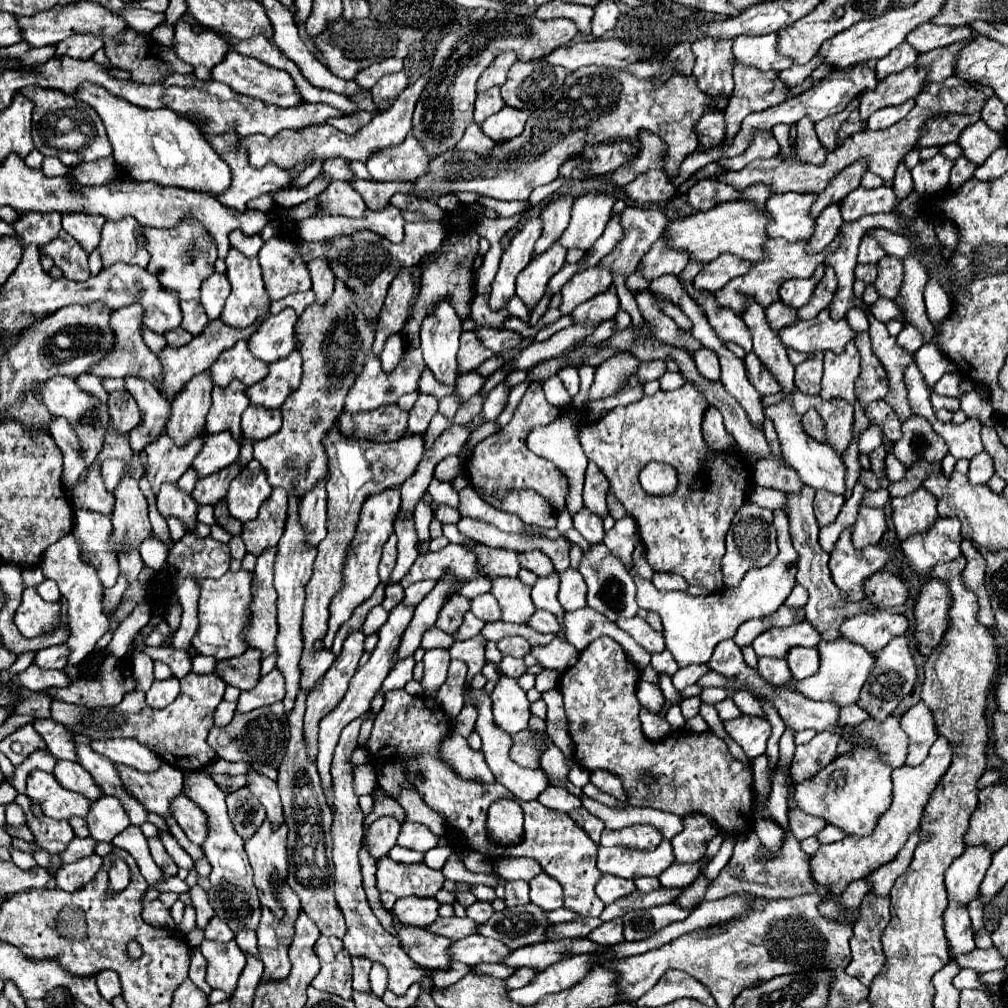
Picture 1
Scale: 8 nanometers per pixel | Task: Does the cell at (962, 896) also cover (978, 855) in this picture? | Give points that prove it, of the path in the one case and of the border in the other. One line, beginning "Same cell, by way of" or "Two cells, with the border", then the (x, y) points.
Same cell, by way of (961, 875)

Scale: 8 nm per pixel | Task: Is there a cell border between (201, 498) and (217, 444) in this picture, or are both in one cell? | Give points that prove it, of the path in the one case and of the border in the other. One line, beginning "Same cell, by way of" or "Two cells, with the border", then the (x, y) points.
Two cells, with the border (199, 478), (216, 473), (220, 469), (225, 469), (228, 465), (233, 465), (239, 460)

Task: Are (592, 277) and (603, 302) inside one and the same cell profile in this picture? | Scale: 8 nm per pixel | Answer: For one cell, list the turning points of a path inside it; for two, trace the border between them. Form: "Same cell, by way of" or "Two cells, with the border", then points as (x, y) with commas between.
Two cells, with the border (572, 314), (572, 311), (580, 303), (592, 298), (595, 294), (608, 290), (609, 286), (613, 286)

